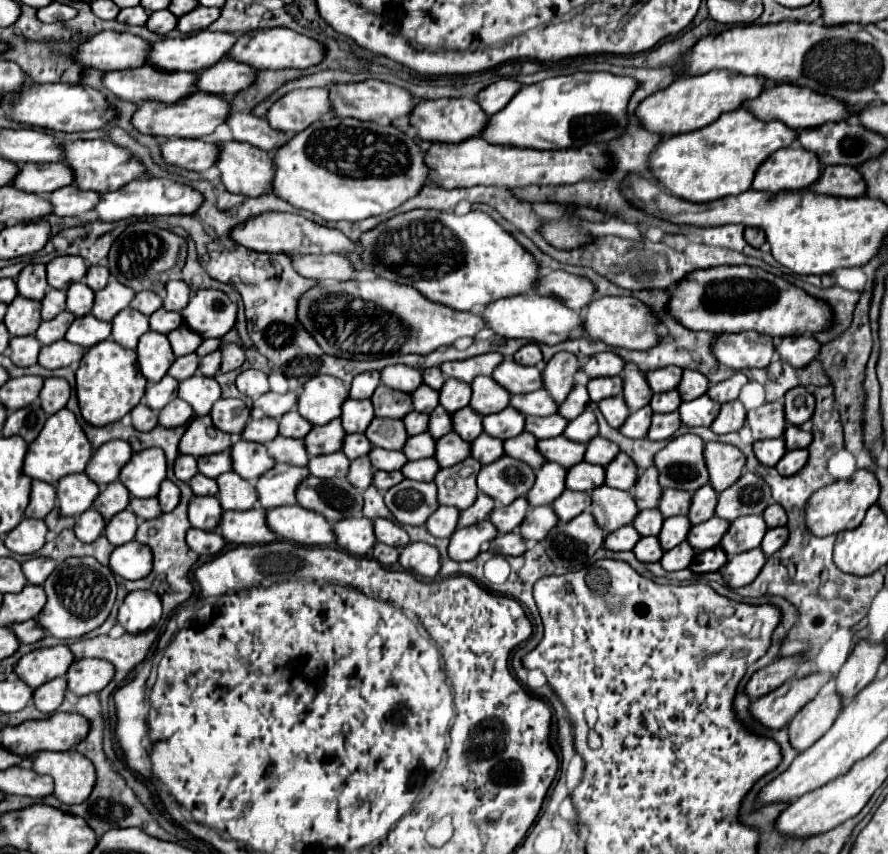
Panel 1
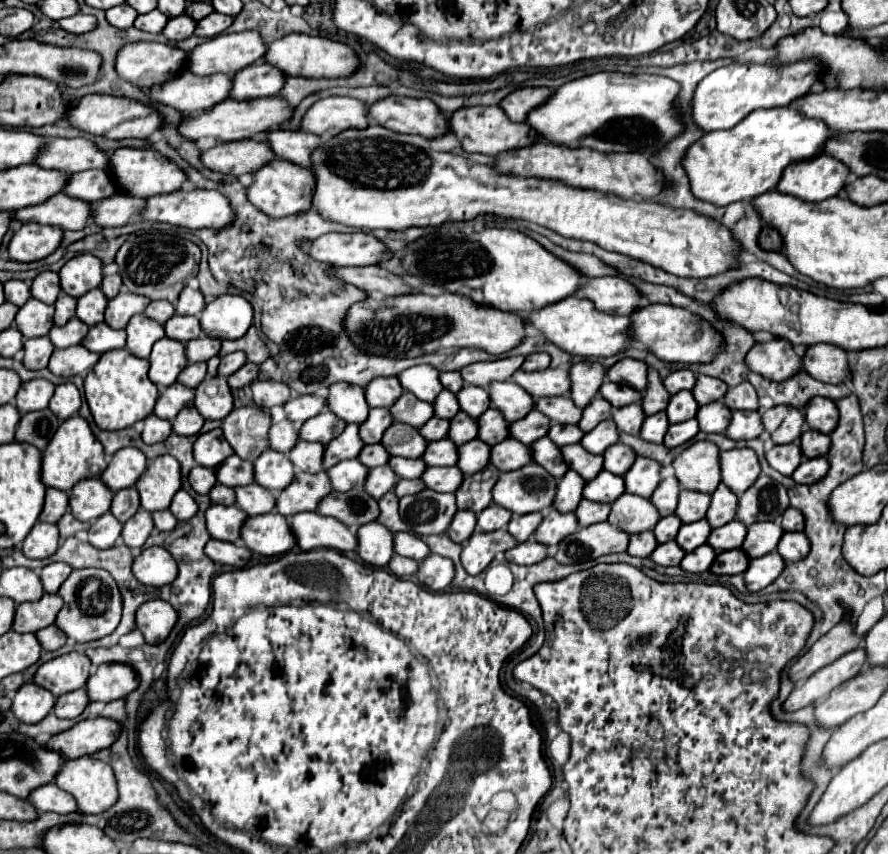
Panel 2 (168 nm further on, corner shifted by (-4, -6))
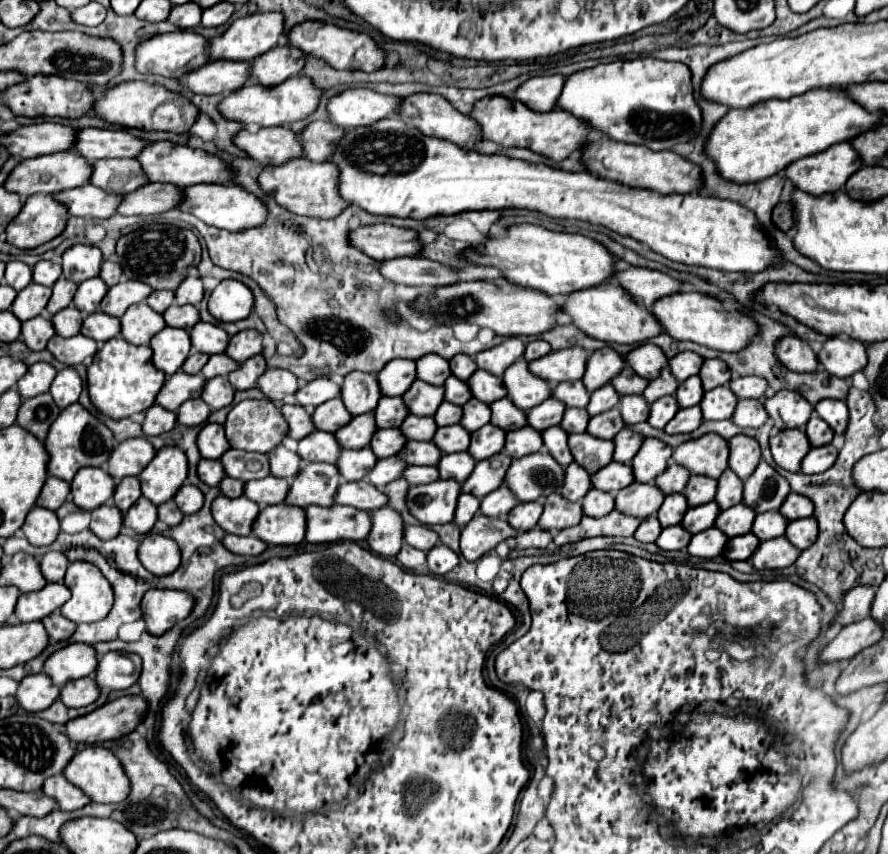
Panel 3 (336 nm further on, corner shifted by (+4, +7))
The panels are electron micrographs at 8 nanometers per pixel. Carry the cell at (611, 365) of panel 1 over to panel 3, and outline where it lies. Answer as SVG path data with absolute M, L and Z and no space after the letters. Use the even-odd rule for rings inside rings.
M640 344L630 354L626 354L626 362L630 368L634 368L642 378L654 380L662 372L662 368L668 366L668 358L662 354L662 348L656 344Z

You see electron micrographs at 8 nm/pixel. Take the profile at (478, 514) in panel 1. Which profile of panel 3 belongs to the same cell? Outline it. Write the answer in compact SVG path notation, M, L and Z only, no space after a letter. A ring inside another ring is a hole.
M502 484L498 490L490 492L488 496L482 498L482 504L480 504L480 512L484 516L506 516L516 504L520 504L520 500L508 490L506 484Z

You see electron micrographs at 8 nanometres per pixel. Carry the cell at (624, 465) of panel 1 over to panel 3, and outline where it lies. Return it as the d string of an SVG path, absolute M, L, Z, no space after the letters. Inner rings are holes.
M646 438L646 442L632 460L636 482L654 482L654 478L668 468L672 452L672 446L658 442L658 438Z

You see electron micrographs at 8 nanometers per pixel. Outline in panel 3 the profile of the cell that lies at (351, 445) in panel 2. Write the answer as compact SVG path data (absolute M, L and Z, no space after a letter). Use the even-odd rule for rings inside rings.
M368 412L354 416L350 424L346 424L342 430L336 432L336 438L344 448L364 448L370 444L374 430L378 430L378 426L374 426L374 414Z

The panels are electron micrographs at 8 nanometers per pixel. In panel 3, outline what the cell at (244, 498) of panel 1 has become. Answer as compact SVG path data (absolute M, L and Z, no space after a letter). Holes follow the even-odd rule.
M266 476L262 480L250 480L244 484L244 496L254 500L256 504L280 504L286 490L290 490L290 482L276 478L276 476Z

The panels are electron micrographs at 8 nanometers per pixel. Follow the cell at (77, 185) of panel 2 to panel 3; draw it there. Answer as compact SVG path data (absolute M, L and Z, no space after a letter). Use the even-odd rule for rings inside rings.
M98 160L94 162L94 172L90 182L106 192L130 194L148 184L148 178L138 160Z

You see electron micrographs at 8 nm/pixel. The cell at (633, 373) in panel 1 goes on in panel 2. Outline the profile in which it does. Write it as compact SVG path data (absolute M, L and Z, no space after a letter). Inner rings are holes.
M648 371L648 387L642 391L642 409L646 415L654 415L658 411L666 409L666 403L670 399L670 393L664 389L662 379L658 377L658 371Z

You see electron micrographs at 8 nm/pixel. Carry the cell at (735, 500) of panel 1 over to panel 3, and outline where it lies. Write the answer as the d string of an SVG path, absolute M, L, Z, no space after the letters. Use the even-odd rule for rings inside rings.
M764 460L758 464L754 474L744 480L744 504L752 506L756 512L778 510L786 500L790 486L772 466Z

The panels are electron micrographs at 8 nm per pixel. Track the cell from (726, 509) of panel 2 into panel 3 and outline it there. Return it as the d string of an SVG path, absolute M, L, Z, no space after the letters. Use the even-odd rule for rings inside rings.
M726 468L724 474L718 478L716 502L720 504L722 510L742 502L742 480L730 468Z

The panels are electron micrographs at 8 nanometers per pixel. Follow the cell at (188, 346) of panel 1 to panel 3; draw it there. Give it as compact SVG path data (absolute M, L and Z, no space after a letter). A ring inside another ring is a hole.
M198 322L190 332L190 338L192 338L192 346L198 352L204 352L208 356L226 352L226 346L230 342L230 336L226 334L226 330L208 322Z

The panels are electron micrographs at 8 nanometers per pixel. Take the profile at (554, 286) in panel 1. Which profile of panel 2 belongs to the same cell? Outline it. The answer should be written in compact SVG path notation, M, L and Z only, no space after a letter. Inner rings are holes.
M622 277L586 279L578 289L578 297L592 301L598 311L608 315L630 315L640 307L638 291Z

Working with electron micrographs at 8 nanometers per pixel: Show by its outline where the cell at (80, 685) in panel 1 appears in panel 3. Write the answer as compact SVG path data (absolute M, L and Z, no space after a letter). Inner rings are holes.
M108 652L98 662L96 682L100 690L126 690L130 688L142 672L142 660L136 654L126 652Z

